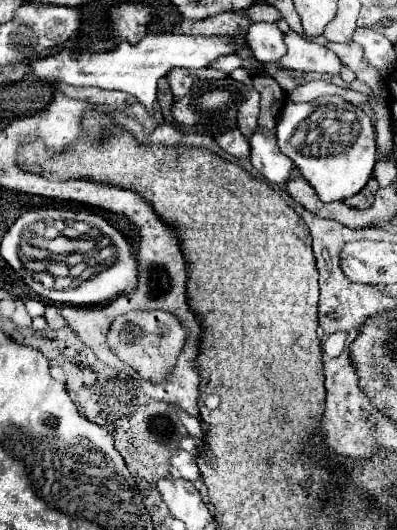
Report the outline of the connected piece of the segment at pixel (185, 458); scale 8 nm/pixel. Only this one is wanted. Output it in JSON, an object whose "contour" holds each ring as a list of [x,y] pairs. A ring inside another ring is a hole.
{"contour":[[[185,450],[177,452],[177,454],[171,458],[171,464],[173,464],[173,468],[179,470],[179,476],[181,476],[183,480],[189,480],[189,482],[199,480],[197,460],[195,460],[195,456],[191,456],[189,452],[185,452]]]}

